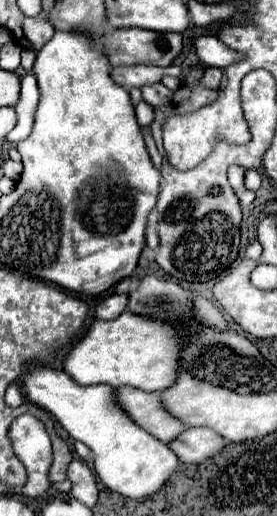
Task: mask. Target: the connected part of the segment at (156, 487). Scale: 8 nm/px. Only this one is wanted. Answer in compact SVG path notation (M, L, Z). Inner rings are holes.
M40 365L32 367L32 371L28 369L22 387L26 397L38 407L50 411L72 439L82 441L92 449L96 475L108 489L130 499L148 497L160 491L160 487L164 487L170 475L178 469L180 461L176 453L166 443L162 443L160 439L156 439L130 419L130 415L116 401L114 387L110 385L84 387L78 385L64 371Z

